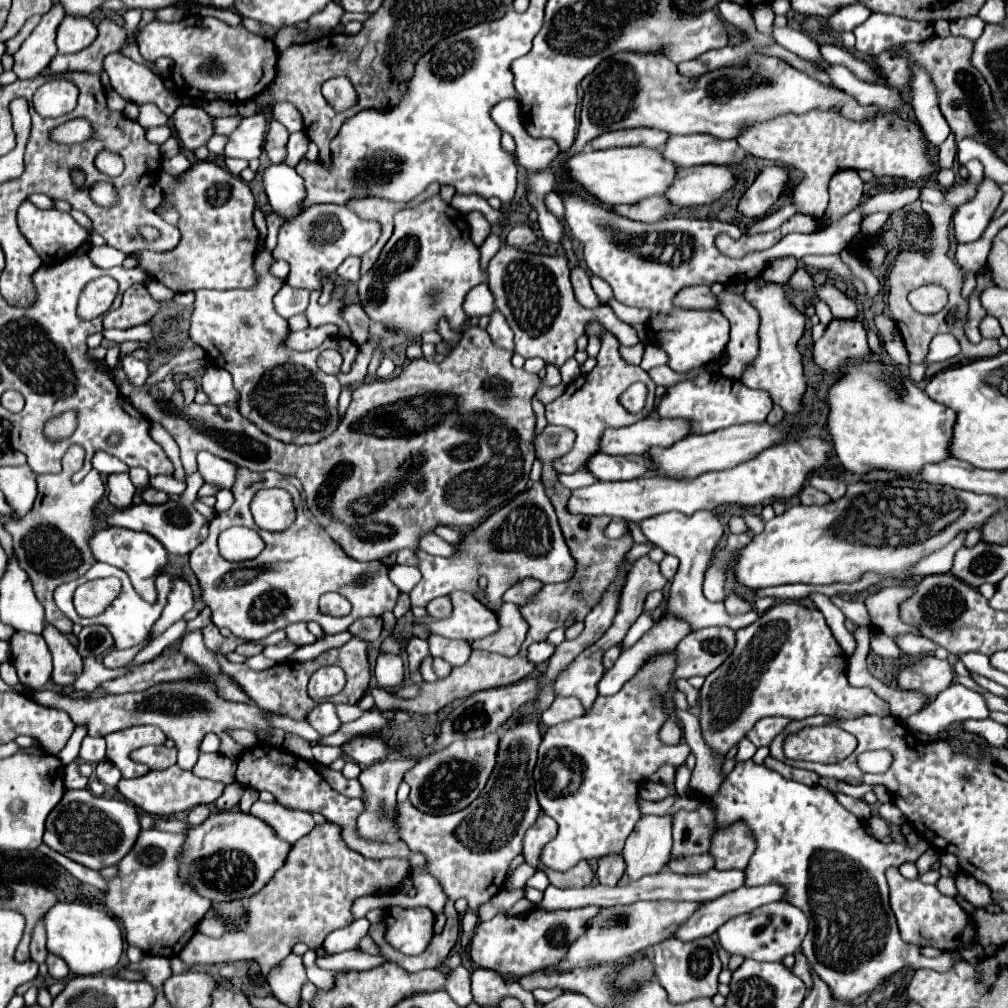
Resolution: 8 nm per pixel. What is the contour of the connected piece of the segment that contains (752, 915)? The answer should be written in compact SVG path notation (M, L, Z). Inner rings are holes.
M786 901L768 903L758 907L756 911L732 917L724 925L718 927L718 943L730 955L742 955L754 961L782 961L786 955L794 955L800 951L800 943L808 931L808 919L802 911Z

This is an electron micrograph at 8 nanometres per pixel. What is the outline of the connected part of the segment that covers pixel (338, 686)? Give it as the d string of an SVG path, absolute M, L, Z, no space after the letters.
M336 665L332 667L320 667L312 679L310 679L310 695L312 699L332 697L340 693L344 687L344 671Z

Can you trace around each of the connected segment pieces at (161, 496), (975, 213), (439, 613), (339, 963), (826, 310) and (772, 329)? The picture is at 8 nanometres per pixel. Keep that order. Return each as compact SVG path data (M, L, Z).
M146 487L146 489L140 493L140 497L142 497L144 503L150 503L150 505L162 505L162 503L166 503L166 501L170 499L166 493L162 493L162 491L154 489L154 487Z
M984 177L972 201L956 207L952 213L957 243L976 241L990 223L994 209L1002 199L1002 189L990 177Z
M436 597L436 599L432 599L432 601L426 605L426 611L428 611L432 617L444 617L444 615L448 615L450 609L452 609L452 607L450 607L450 603L448 603L448 597Z
M360 949L342 951L342 953L336 953L336 955L328 955L328 957L318 957L316 959L318 967L330 969L330 971L364 971L368 967L378 967L384 961L386 959L368 955L368 953L360 951Z
M820 300L815 304L815 311L820 323L825 327L832 321L833 316L831 310L823 301Z
M756 279L746 283L744 299L752 303L752 307L760 315L758 329L758 355L744 369L740 381L750 389L766 389L776 405L780 405L786 415L798 415L802 411L802 397L806 393L806 381L802 373L802 355L798 353L798 341L804 333L804 315L788 301L784 287L768 281L766 285L758 285Z

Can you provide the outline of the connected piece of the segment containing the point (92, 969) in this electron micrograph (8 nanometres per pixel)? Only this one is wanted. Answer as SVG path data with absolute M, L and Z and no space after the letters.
M56 903L44 915L48 953L58 955L74 975L96 975L110 971L122 955L122 931L106 913L80 903Z

